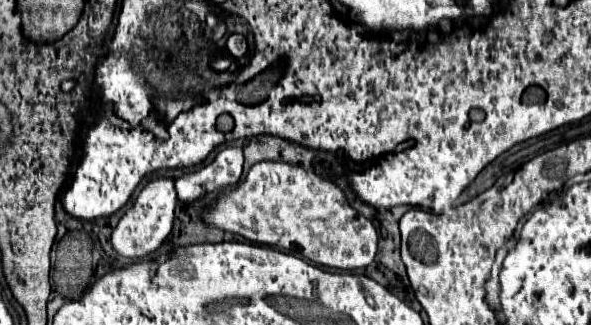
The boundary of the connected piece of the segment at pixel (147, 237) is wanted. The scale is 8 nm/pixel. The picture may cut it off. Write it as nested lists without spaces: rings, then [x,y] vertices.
[[[159,178],[151,180],[137,196],[135,204],[123,214],[117,228],[111,234],[113,250],[123,258],[145,258],[151,252],[155,252],[165,238],[169,236],[175,220],[175,206],[177,206],[177,194],[173,188],[173,180]]]

